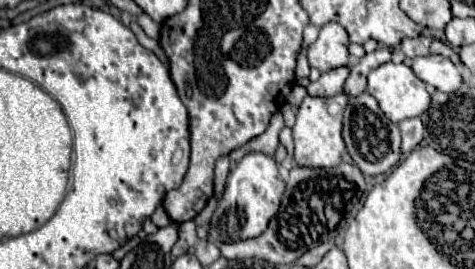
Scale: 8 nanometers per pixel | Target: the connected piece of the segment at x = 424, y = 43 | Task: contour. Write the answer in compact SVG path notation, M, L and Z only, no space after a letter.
M416 36L416 38L404 38L400 42L400 50L406 58L416 58L416 56L426 56L430 48L430 38L426 36Z

